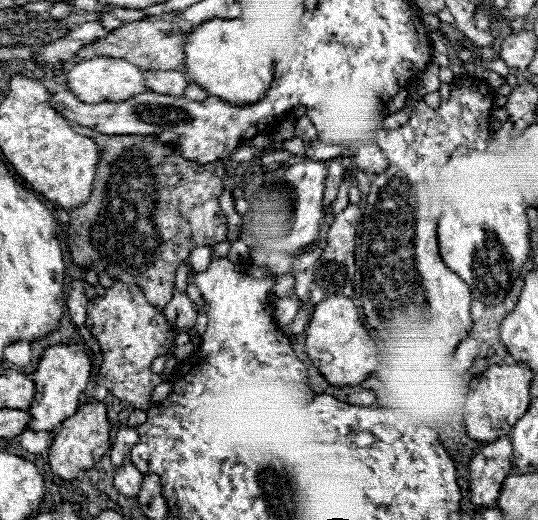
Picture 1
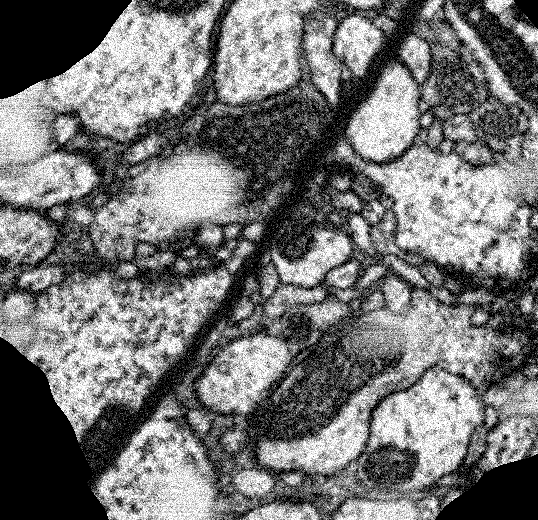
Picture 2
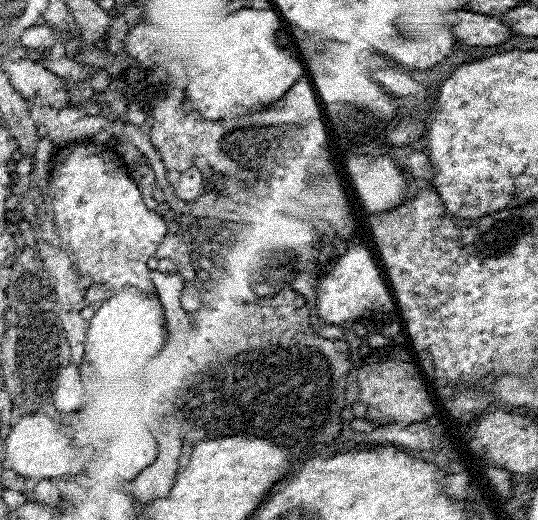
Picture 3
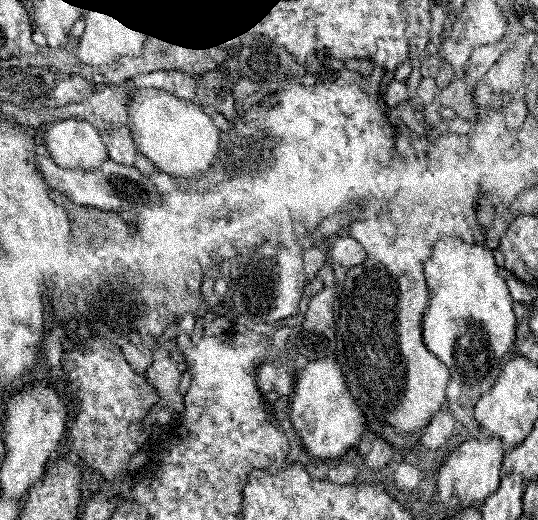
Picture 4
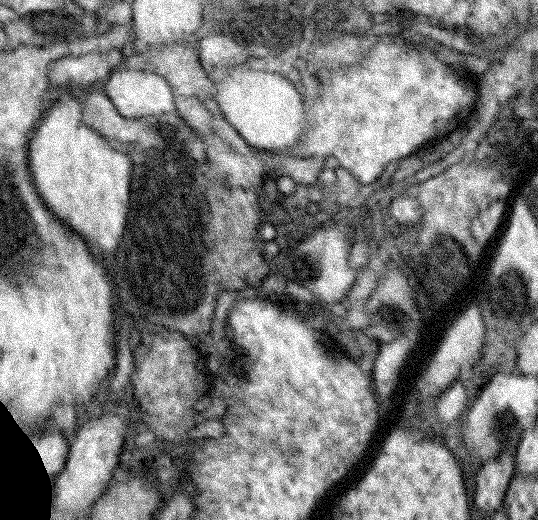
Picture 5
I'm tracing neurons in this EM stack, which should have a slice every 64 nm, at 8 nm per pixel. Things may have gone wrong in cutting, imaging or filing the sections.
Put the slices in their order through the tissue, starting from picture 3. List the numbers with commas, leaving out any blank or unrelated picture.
3, 5, 2, 1, 4

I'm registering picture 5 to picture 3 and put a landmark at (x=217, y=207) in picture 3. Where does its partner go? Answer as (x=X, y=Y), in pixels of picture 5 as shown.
(x=383, y=234)

